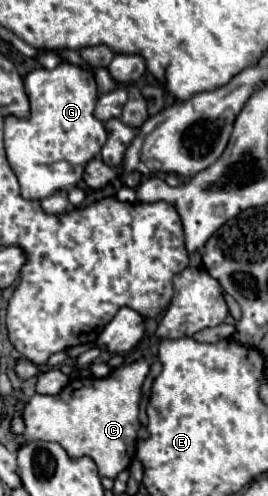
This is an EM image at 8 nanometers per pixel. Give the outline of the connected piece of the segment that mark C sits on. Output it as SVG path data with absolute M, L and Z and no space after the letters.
M139 359L125 363L111 371L109 377L97 379L97 377L83 377L77 381L71 381L61 393L57 395L33 395L31 401L25 407L25 443L31 441L53 441L59 443L69 457L91 457L101 477L115 479L125 467L131 465L135 459L135 443L137 443L137 431L141 427L139 423L139 403L141 403L141 385L149 373L149 361Z

